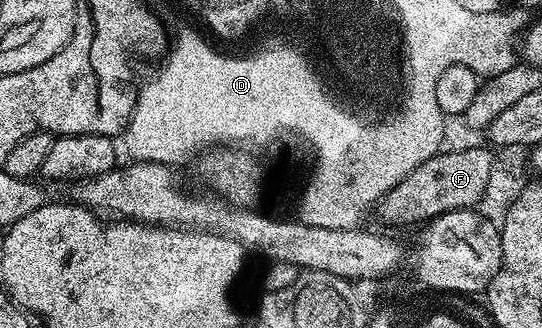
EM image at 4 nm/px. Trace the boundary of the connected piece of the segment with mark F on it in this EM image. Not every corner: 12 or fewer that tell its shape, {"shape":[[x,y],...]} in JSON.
{"shape":[[480,145],[417,165],[381,201],[384,221],[423,225],[474,208],[494,157]]}

